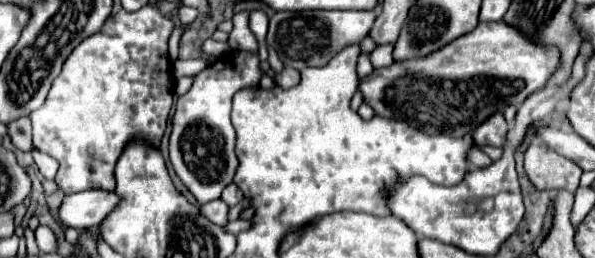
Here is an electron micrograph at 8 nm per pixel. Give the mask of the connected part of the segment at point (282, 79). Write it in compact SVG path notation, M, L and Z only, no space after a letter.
M283 69L283 71L275 77L275 81L277 81L279 87L289 89L289 87L293 87L293 85L299 83L299 71L295 71L295 69Z

